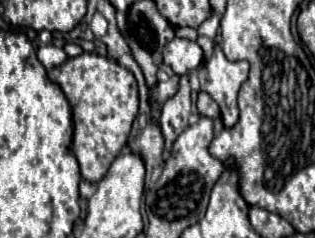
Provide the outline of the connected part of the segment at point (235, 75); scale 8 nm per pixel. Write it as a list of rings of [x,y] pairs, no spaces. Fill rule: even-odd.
[[[214,44],[212,58],[200,68],[200,90],[208,92],[220,106],[224,126],[232,128],[238,122],[236,96],[242,82],[248,78],[248,62],[230,62],[220,44]]]

